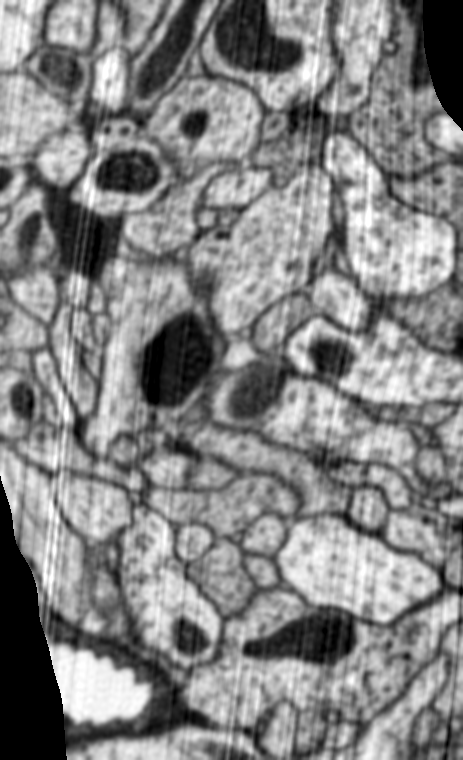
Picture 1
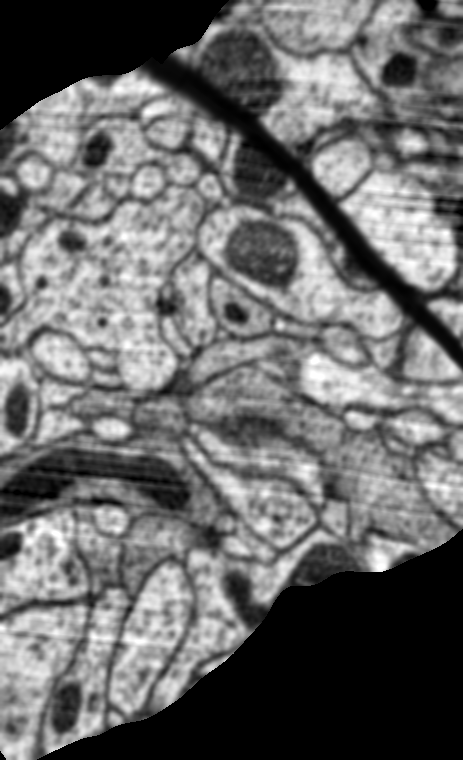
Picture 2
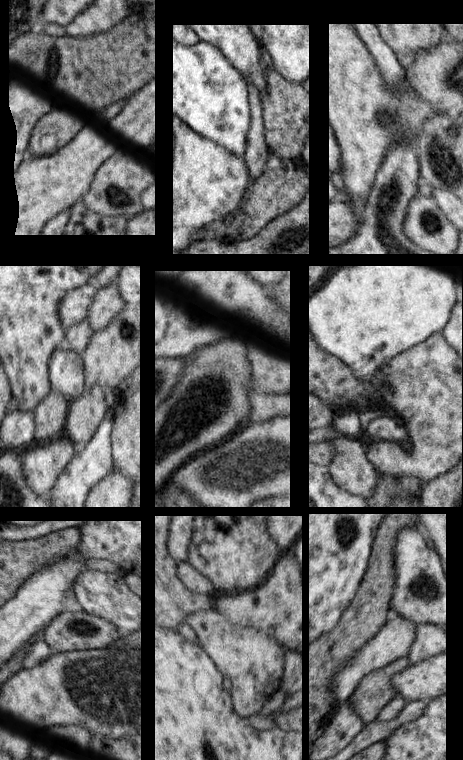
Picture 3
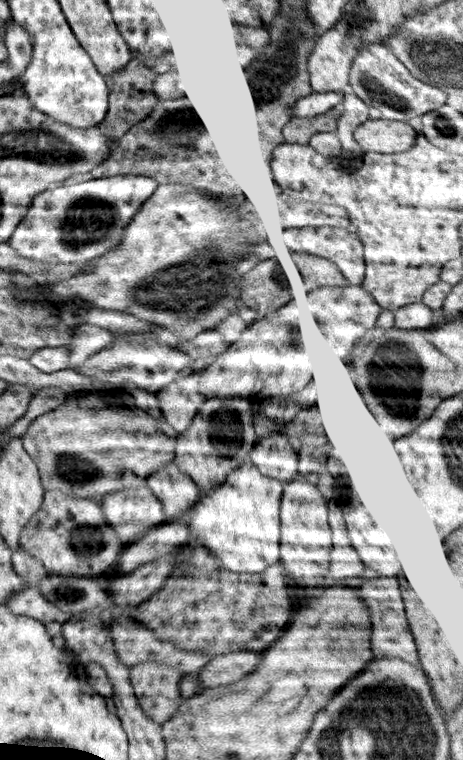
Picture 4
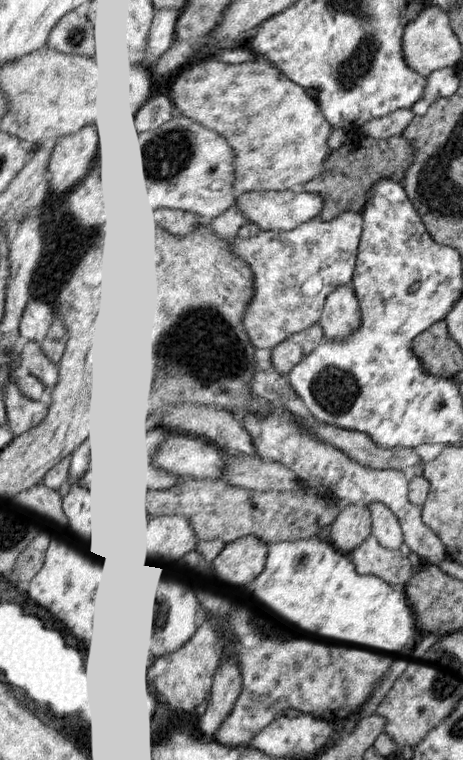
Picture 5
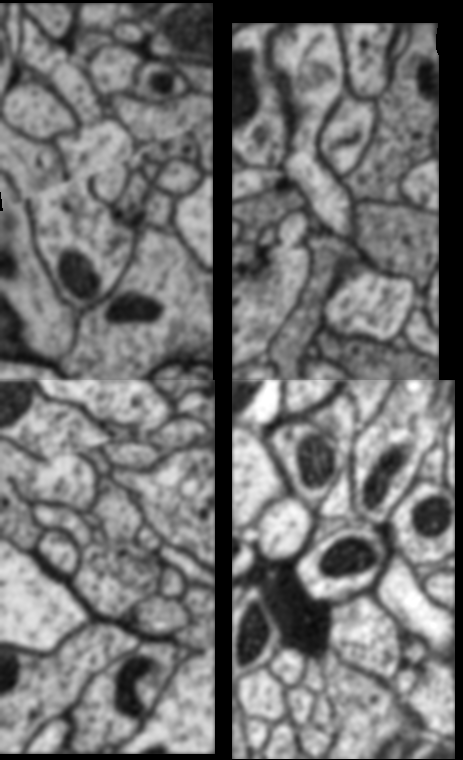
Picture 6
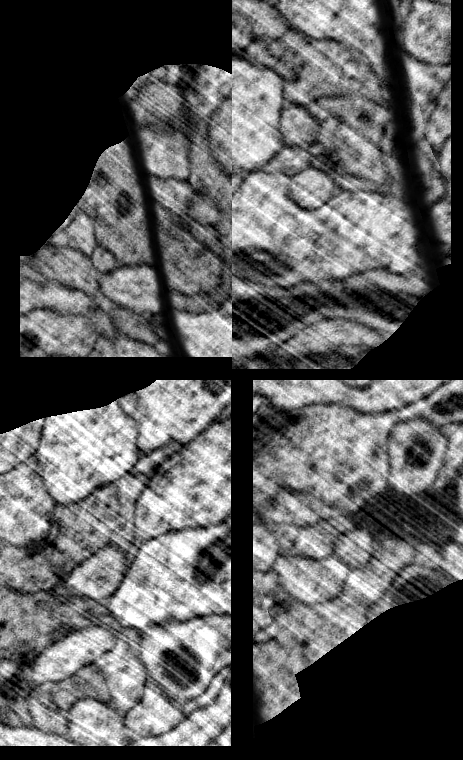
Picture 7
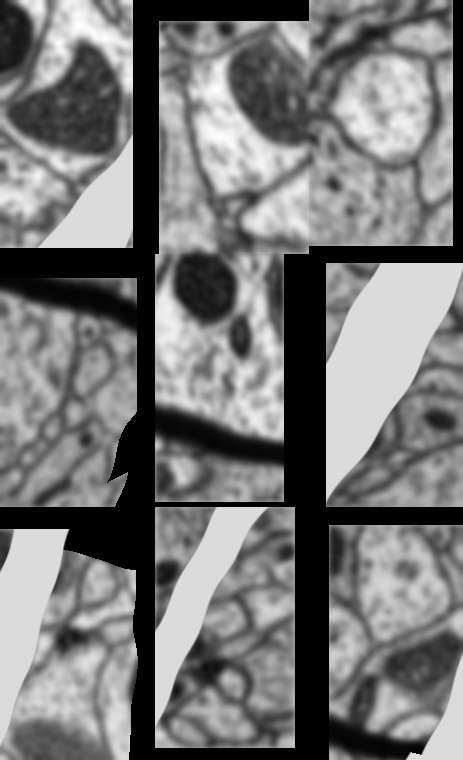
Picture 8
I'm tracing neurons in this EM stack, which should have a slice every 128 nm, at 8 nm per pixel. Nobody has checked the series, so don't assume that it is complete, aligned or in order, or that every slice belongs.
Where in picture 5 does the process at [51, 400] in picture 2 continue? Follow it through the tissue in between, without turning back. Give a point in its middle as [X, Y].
[286, 142]

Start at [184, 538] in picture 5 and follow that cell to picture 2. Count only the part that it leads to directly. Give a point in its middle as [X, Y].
[340, 167]

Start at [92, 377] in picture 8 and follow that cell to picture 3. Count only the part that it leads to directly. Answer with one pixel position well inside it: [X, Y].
[75, 306]

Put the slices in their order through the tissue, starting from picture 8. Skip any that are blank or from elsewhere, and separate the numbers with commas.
8, 4, 2, 3, 7, 6, 1, 5

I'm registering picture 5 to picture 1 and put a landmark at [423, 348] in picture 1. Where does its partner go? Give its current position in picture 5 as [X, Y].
[411, 385]

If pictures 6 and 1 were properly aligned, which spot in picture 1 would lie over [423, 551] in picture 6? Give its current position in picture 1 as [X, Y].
[186, 159]

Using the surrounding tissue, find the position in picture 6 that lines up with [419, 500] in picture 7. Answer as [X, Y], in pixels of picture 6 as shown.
[288, 580]

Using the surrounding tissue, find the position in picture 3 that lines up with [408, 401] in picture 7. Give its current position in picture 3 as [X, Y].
[369, 200]

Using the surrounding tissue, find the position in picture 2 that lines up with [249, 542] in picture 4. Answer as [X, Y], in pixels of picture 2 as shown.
[395, 199]

